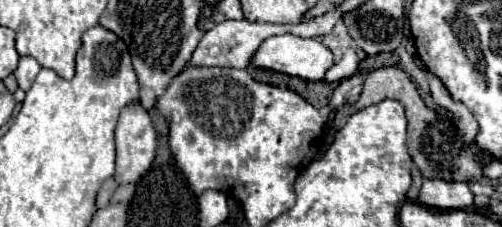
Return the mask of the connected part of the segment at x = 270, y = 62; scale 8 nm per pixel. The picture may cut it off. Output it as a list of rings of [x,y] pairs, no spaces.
[[[286,33],[286,35],[270,37],[268,41],[264,41],[264,45],[260,45],[260,49],[254,53],[252,63],[258,69],[272,69],[284,75],[306,79],[306,81],[320,81],[332,65],[332,53],[318,39],[302,39],[302,37]]]

